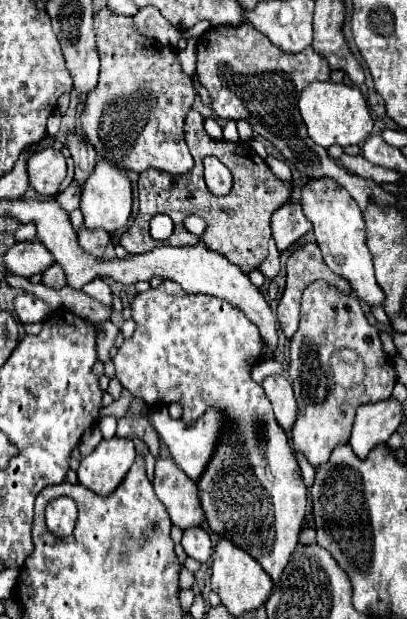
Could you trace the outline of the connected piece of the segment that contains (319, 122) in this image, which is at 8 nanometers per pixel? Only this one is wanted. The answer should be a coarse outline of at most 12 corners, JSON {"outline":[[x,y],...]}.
{"outline":[[311,83],[299,97],[309,137],[361,145],[373,129],[355,85]]}

